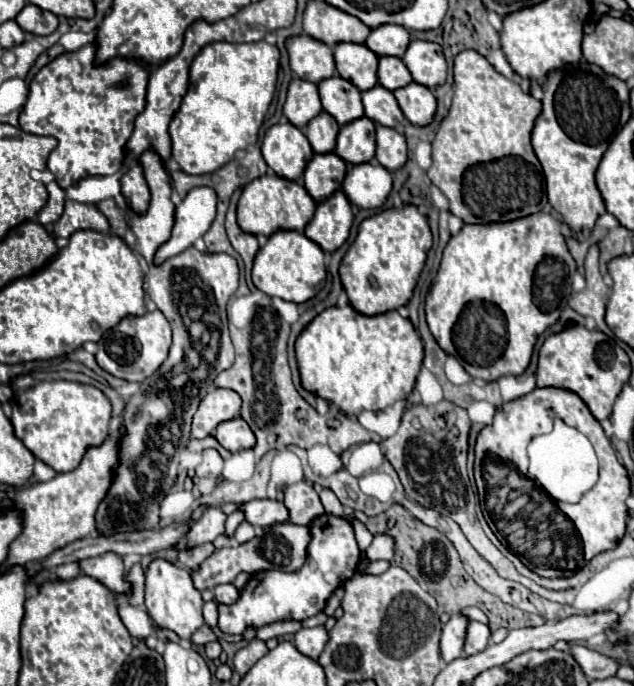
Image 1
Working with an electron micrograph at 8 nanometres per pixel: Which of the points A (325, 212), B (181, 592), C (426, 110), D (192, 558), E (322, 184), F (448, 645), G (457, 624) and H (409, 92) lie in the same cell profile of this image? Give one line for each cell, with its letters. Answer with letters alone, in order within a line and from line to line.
A
B
C H
D
E
F G

